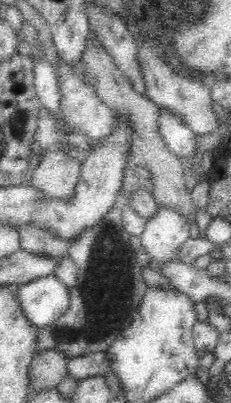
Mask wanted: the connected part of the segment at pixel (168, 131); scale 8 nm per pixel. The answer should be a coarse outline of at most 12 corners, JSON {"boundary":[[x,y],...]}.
{"boundary":[[158,110],[158,131],[181,160],[196,155],[196,141],[183,115]]}

